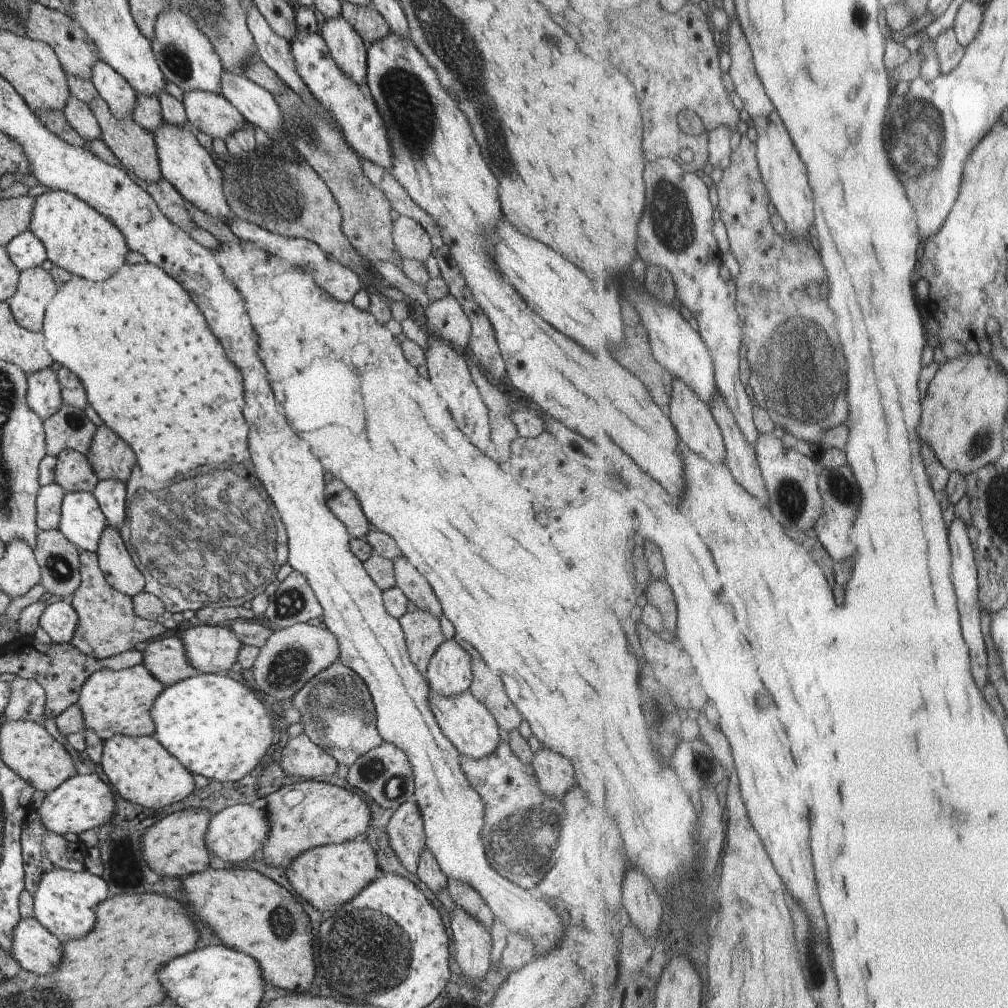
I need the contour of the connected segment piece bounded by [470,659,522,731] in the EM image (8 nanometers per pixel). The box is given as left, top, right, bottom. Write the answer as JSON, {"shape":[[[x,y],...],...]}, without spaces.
{"shape":[[[472,659],[472,672],[472,696],[492,713],[500,728],[509,731],[518,728],[522,724],[522,714],[514,708],[498,676],[491,672],[483,659]]]}

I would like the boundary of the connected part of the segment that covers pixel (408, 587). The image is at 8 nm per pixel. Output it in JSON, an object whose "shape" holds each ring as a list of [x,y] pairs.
{"shape":[[[404,555],[393,560],[393,566],[395,586],[404,592],[404,596],[410,602],[416,604],[416,608],[422,608],[439,619],[443,614],[442,606],[440,606],[438,598],[434,596],[432,588],[428,586],[426,578],[414,568],[414,565],[408,562]]]}

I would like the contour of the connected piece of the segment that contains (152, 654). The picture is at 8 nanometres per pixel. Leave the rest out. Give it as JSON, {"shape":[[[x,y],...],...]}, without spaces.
{"shape":[[[176,636],[149,641],[143,653],[143,665],[164,687],[198,674],[186,660],[186,648]]]}

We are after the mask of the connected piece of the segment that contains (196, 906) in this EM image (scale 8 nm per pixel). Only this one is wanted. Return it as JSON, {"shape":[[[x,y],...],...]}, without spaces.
{"shape":[[[247,867],[212,869],[182,878],[182,888],[188,896],[188,906],[200,920],[204,920],[220,942],[228,948],[252,956],[262,968],[267,987],[302,992],[312,986],[312,934],[303,907],[276,880]]]}

